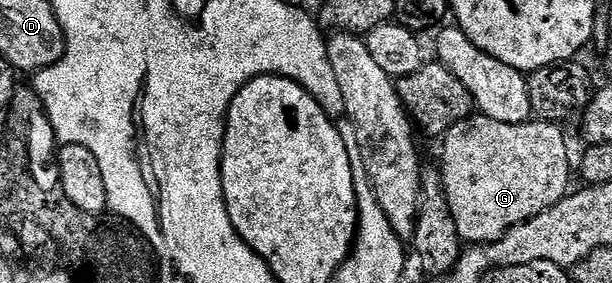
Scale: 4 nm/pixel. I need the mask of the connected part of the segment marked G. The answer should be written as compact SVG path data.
M477 113L459 121L444 135L439 164L441 183L445 187L451 217L455 217L455 229L459 229L466 244L493 243L515 225L551 209L565 198L570 190L569 147L561 129L548 121L505 125L503 121L491 121L486 115Z

